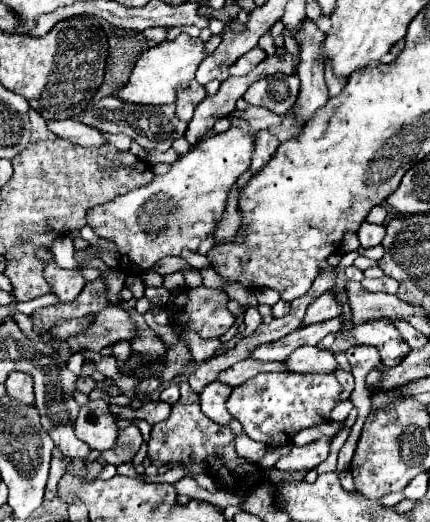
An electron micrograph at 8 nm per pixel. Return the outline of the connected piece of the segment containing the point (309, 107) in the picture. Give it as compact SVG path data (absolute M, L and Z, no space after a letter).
M306 20L306 24L302 24L294 38L300 46L298 78L302 82L296 102L296 116L306 122L308 118L312 118L318 106L324 106L328 102L328 88L322 68L322 40L326 38L326 34L312 20Z

